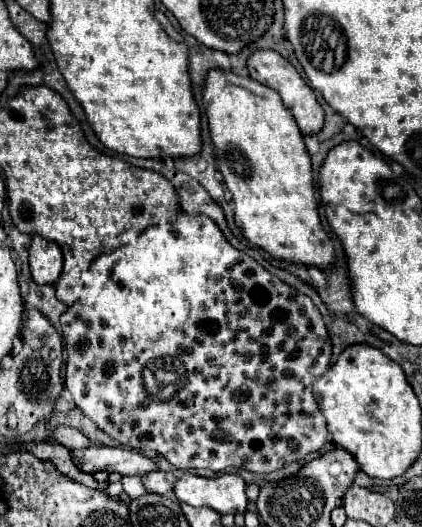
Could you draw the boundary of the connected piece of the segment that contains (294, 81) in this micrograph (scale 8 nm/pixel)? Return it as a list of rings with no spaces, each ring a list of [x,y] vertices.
[[[255,51],[249,61],[247,61],[247,69],[249,69],[249,75],[259,81],[261,85],[267,85],[271,89],[275,89],[281,99],[283,99],[283,105],[289,107],[289,111],[293,113],[299,129],[303,135],[317,135],[321,129],[323,129],[323,107],[319,105],[317,97],[315,97],[315,91],[303,81],[303,77],[299,75],[299,71],[287,61],[283,59],[279,53],[275,51]]]

